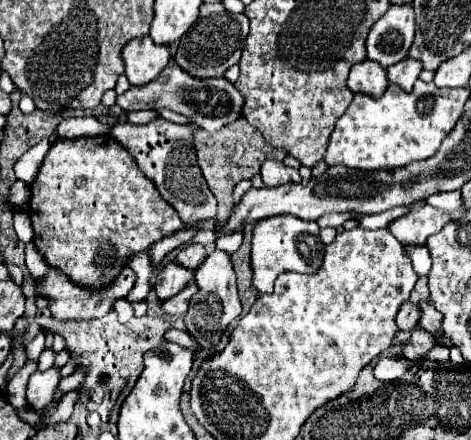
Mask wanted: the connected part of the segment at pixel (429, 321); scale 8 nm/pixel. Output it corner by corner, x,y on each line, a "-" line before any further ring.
423,300
417,302
417,308
419,308
419,312
421,312
421,318
419,318
421,330
425,330
427,334
431,334
433,338
439,338
443,346
451,348
453,344
451,344
451,340
445,336
445,332
443,332
443,328
441,328
441,314
439,314
429,302
423,302

